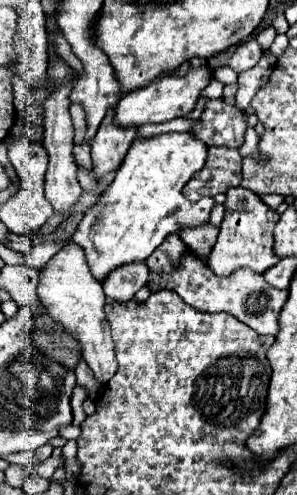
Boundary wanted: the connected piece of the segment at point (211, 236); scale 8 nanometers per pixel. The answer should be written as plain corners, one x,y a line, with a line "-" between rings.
203,224
197,228
183,228
179,232
179,236
187,244
187,248
193,254
197,254
201,260
207,260
213,244
217,240
217,234
219,234
219,228
211,226
211,224

